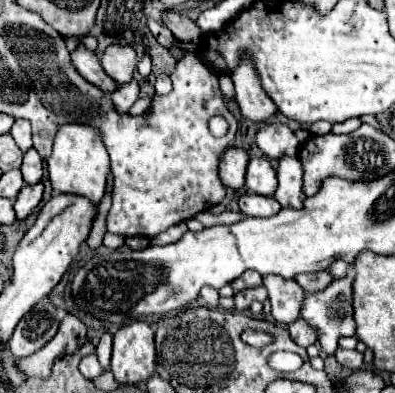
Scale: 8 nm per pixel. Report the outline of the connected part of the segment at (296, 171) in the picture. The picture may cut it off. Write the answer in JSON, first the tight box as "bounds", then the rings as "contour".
{"bounds":[273,156,303,208],"contour":[[[285,156],[279,158],[277,166],[277,180],[279,186],[273,194],[273,198],[283,206],[283,208],[301,208],[303,206],[303,192],[301,192],[301,162],[297,158]]]}

